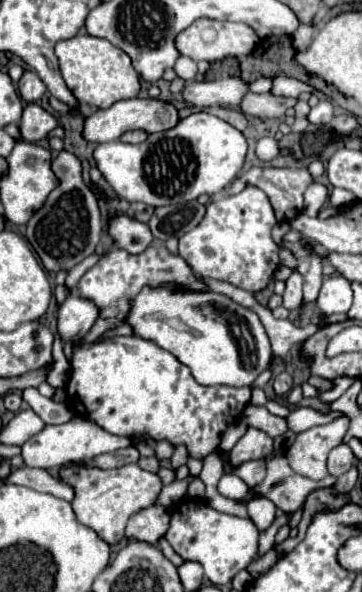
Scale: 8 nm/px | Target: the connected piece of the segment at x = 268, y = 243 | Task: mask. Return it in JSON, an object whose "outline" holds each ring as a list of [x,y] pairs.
{"outline":[[[247,186],[241,194],[209,202],[203,222],[179,238],[179,254],[199,276],[225,280],[255,294],[267,286],[279,266],[279,246],[271,238],[275,224],[277,220],[269,198],[263,190]]]}

